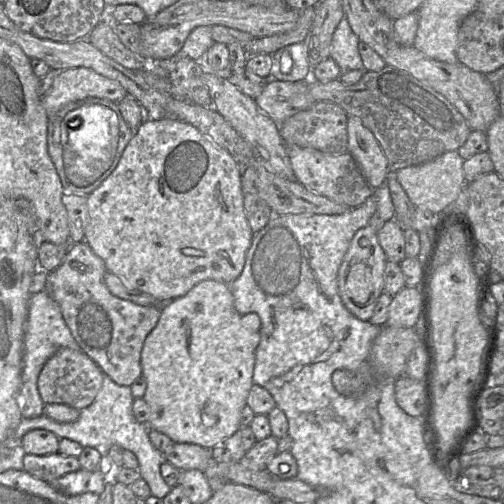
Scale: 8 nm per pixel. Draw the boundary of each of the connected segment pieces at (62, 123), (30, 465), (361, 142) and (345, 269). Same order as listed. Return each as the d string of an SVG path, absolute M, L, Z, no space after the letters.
M108 100L70 103L48 117L47 149L62 183L63 193L89 195L115 169L134 135L117 108Z
M60 453L49 455L25 454L23 468L33 477L47 483L67 474L79 470L78 457L63 456Z
M347 116L348 153L357 163L372 189L381 186L388 173L388 161L373 133L358 117Z
M369 225L360 228L352 238L338 270L338 291L348 311L362 321L370 321L379 296L384 292L386 255L379 244L377 232Z

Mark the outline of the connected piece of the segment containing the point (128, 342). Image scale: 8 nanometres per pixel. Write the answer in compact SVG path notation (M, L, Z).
M84 240L71 243L62 263L47 274L45 290L59 305L64 321L81 350L116 384L130 387L142 376L141 351L146 337L159 320L161 310L160 307L141 306L114 296L105 285L106 272L103 260Z

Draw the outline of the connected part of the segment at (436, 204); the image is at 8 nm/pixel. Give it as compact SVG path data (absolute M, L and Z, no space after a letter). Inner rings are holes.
M457 150L448 151L428 162L397 170L397 180L415 207L427 209L442 217L466 184L463 163L464 159Z

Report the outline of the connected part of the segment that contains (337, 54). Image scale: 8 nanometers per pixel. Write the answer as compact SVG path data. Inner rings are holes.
M344 15L333 33L329 56L337 63L341 72L364 70L358 51L359 42L359 39L353 33Z

